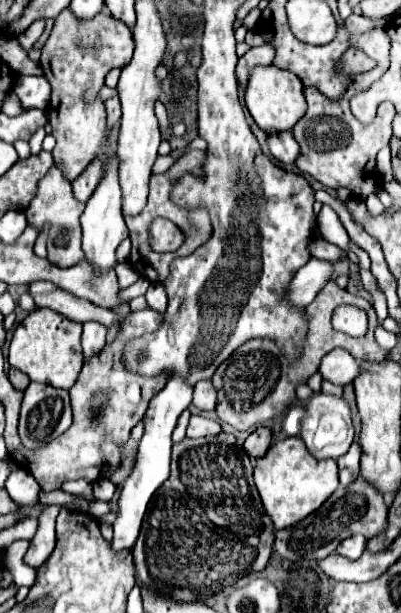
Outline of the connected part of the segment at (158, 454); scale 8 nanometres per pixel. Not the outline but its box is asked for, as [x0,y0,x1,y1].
[112,377,192,551]

